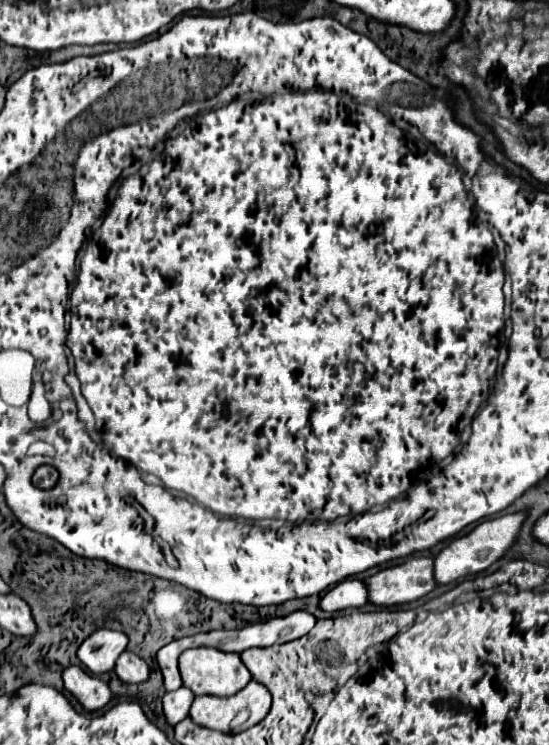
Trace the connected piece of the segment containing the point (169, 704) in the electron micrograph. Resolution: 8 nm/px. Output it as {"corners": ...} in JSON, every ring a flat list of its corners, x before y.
{"corners":[[181,686,175,692,167,692,163,696,163,712,167,716,167,724,175,726,177,722,181,722,183,718,189,716,189,706,193,702,193,694,191,690,187,690,185,686]]}

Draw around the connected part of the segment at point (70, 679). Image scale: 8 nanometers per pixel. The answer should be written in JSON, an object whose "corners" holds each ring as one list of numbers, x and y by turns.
{"corners":[[69,666,63,672,63,682,65,682,65,688,81,702,81,706,87,712,95,712,103,708,113,698,109,686,103,680,89,676,79,666]]}

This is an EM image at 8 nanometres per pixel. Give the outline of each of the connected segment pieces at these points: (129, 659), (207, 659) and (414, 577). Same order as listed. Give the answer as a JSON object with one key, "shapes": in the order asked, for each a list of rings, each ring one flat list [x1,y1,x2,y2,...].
{"shapes":[[[125,650,117,658,115,672,117,672,117,676,123,682,127,682,127,684,139,684,139,682,145,682,149,678,149,664,143,658,139,658,137,654]],[[201,646,201,648,189,648,179,658,179,670,183,684,193,690,195,696,213,694,213,696,231,696,247,686,251,680,251,672,247,666,243,666,243,660,235,652,223,652,219,648]],[[433,556,411,558,369,576,369,602,377,606,407,604,429,594,437,582,433,574]]]}

